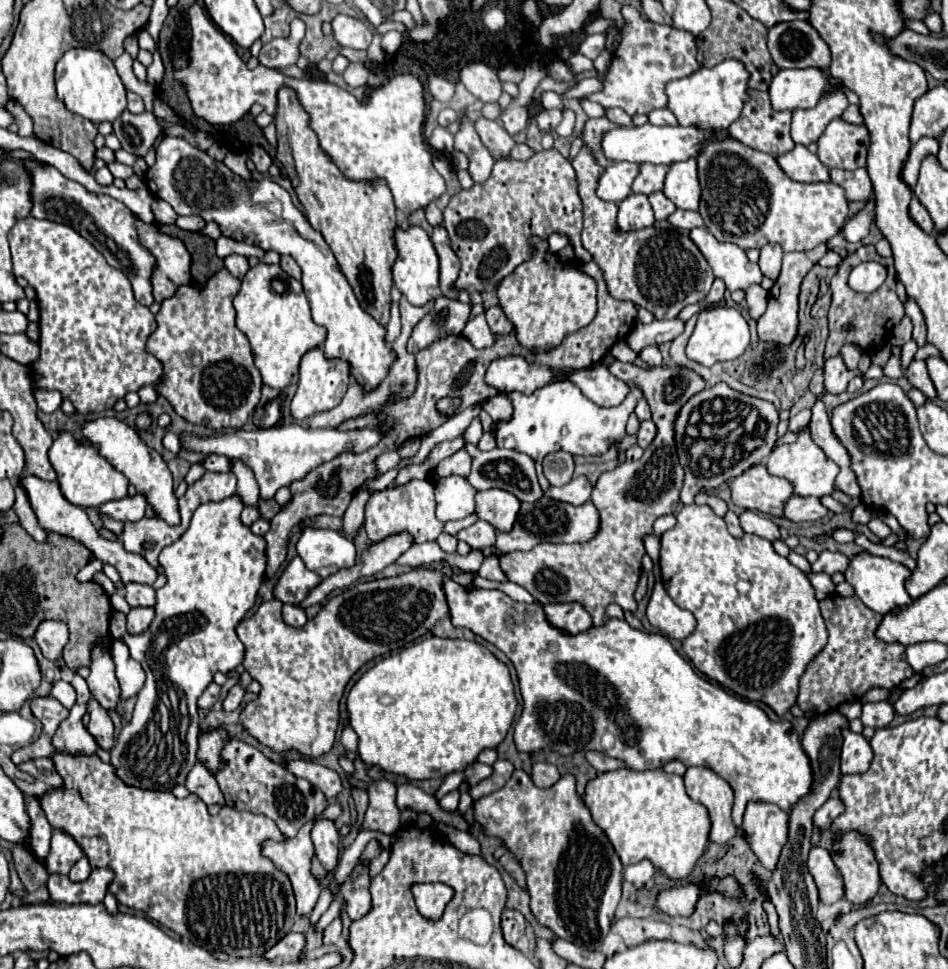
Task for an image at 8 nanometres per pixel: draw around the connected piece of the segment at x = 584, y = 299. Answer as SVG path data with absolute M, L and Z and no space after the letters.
M531 236L529 238L531 246L533 246L533 254L531 258L527 258L523 264L519 264L515 268L513 274L505 276L499 286L497 286L497 298L499 298L499 306L503 308L505 316L509 318L509 322L515 328L515 336L519 340L519 344L527 350L531 350L533 354L539 352L549 352L553 348L557 348L569 334L581 330L583 326L587 326L597 312L597 284L595 280L585 274L579 266L579 262L561 262L561 258L553 252L549 252L549 244L547 240L539 238L539 236Z

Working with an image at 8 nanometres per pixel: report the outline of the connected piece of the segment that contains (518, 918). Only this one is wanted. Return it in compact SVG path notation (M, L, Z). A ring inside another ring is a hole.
M505 910L501 918L501 928L503 928L503 938L507 944L515 946L521 934L525 932L525 918L517 910Z

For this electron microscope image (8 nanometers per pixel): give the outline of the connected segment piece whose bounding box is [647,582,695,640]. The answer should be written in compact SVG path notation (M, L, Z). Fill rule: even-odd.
M657 582L653 588L653 594L647 604L647 620L661 630L661 634L677 640L685 640L695 630L695 616L679 608L669 594L665 592L663 584Z

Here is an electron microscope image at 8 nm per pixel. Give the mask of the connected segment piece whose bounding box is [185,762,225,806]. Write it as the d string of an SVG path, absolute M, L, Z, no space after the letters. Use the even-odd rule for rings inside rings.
M195 764L193 770L189 772L187 780L185 780L185 788L191 794L197 794L205 804L219 804L225 806L225 798L223 792L219 790L217 780L207 772L207 768L203 768L203 764Z

